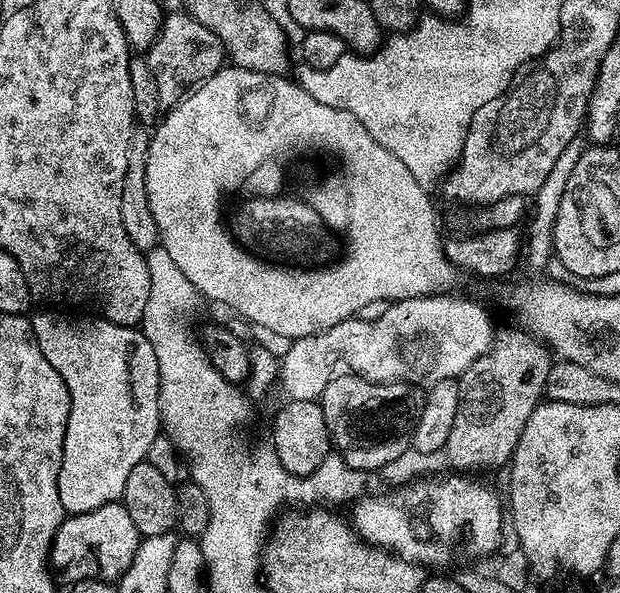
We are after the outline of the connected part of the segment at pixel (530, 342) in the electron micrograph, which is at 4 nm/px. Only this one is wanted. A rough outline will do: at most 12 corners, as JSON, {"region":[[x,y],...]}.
{"region":[[521,328],[457,379],[444,457],[505,467],[543,401],[552,354]]}

